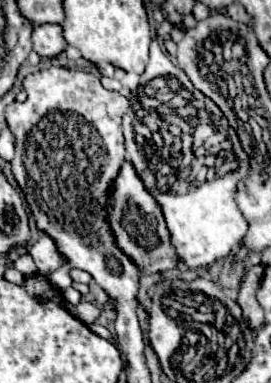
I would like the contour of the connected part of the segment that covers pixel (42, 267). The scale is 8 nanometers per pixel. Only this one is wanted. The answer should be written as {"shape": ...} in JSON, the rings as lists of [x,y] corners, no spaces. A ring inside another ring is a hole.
{"shape":[[[42,235],[28,249],[28,253],[34,257],[34,263],[36,263],[36,267],[38,267],[40,273],[52,273],[54,269],[58,269],[64,263],[64,257],[58,253],[56,243],[48,235]]]}

